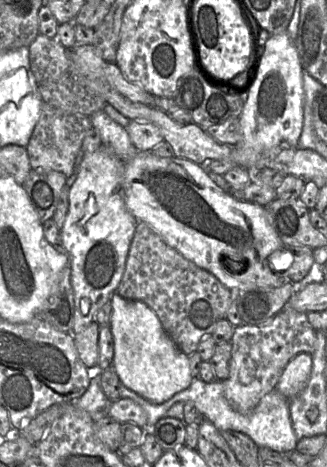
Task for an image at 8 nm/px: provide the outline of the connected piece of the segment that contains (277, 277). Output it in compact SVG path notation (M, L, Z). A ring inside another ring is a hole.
M138 151L131 160L125 162L122 192L129 212L138 222L146 223L168 246L213 274L228 289L242 285L272 288L286 281L280 272L285 270L281 270L278 261L273 258L269 264L269 257L284 245L269 223L265 208L254 202L237 199L224 191L200 164L185 158L161 158L151 151Z

